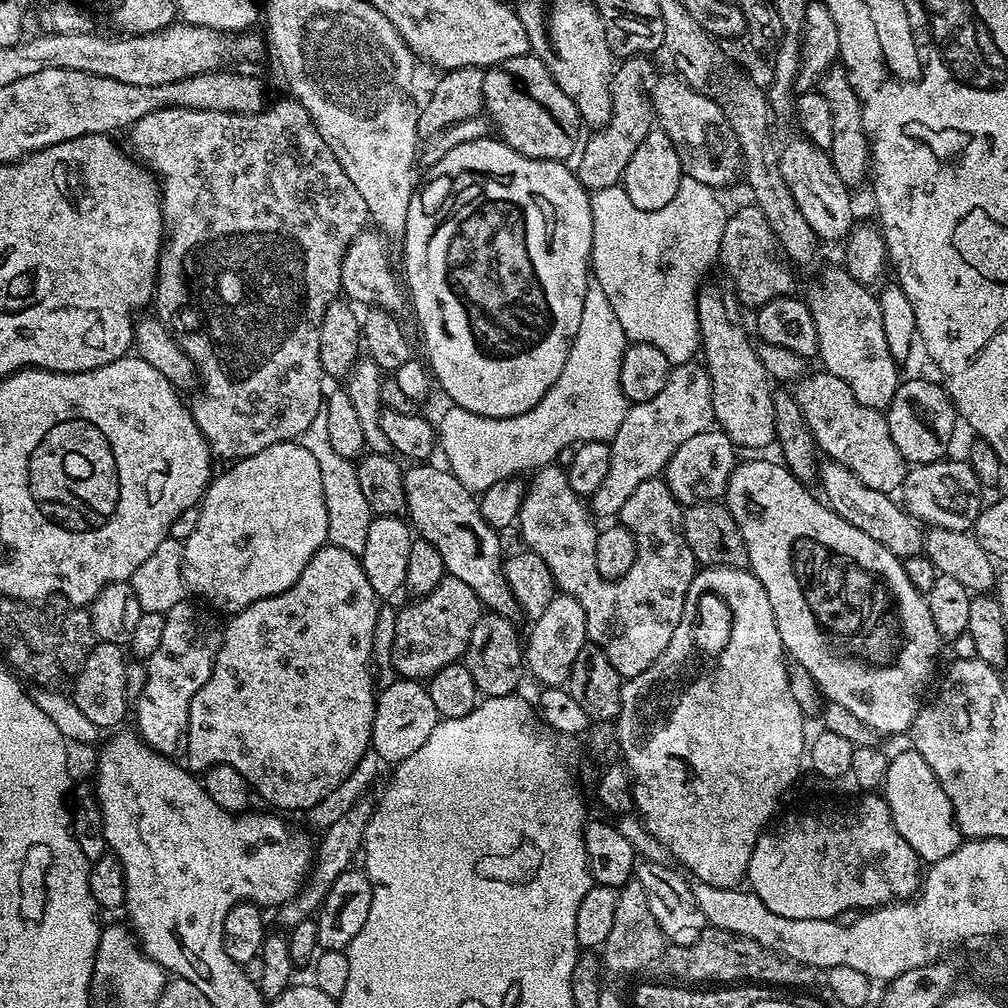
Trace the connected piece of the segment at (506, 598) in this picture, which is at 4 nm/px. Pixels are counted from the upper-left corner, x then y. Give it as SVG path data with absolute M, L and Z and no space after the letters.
M416 462L411 467L404 474L404 506L419 539L430 542L442 554L445 573L466 582L487 611L515 617L516 599L504 577L505 557L500 556L501 533L487 524L473 492L462 486L447 467L435 468L432 462Z

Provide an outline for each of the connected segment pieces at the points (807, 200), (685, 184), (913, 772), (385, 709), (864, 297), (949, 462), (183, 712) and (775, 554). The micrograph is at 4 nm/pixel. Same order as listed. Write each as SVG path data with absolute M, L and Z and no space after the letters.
M807 138L792 140L779 149L782 178L786 178L786 186L790 186L790 194L794 194L794 202L798 202L798 210L802 210L802 218L810 222L810 230L814 230L817 241L847 241L848 233L854 227L852 221L852 196L847 184L838 178L832 165L832 157L825 149Z
M680 177L678 192L659 210L640 210L630 202L623 185L604 187L589 195L591 212L590 270L595 283L602 286L610 306L631 343L648 344L666 355L669 365L689 363L699 351L702 341L697 326L696 298L702 276L717 261L722 233L728 221L728 209L718 198L719 193L697 179Z
M915 750L907 751L889 759L882 795L898 834L910 842L910 850L924 862L941 860L946 854L954 854L962 842L960 828L952 817L950 798L946 798L946 790L942 790L938 778L934 778L934 770L926 766L926 758Z
M397 678L392 685L379 689L372 723L372 742L370 748L377 752L378 758L385 765L401 764L430 734L434 726L441 721L441 716L430 698L427 687L419 680Z
M843 267L828 268L820 276L820 281L806 295L808 309L814 314L814 326L818 330L818 360L821 360L823 371L834 374L854 390L854 398L867 408L887 409L894 398L896 387L902 382L898 362L886 346L886 334L882 330L882 310L875 291L869 290L852 277Z
M945 458L909 467L904 475L902 504L908 515L921 525L967 532L973 527L982 509L982 485L978 474L974 474L974 470L968 465L967 459L952 459Z
M182 599L169 612L163 613L162 638L154 654L146 660L144 685L134 700L135 731L155 752L169 758L185 747L190 702L194 702L194 694L206 686L206 678L210 678L224 637L221 621L216 621L217 617L207 607L191 604L190 600Z
M741 459L730 474L722 500L728 505L734 522L738 522L738 530L742 530L742 538L746 542L748 551L748 568L762 582L766 590L766 598L770 598L770 606L774 610L774 622L778 626L778 634L784 643L785 653L795 663L806 666L806 670L810 670L810 678L814 678L821 693L831 703L846 706L850 714L854 714L881 737L896 736L899 732L907 733L912 727L917 710L921 708L922 701L925 699L924 691L928 688L928 679L936 668L936 655L939 654L942 646L942 639L937 627L934 626L926 595L912 585L910 578L906 578L904 560L901 557L890 554L890 550L886 550L882 542L874 542L870 534L862 534L858 526L850 526L850 522L846 522L832 511L823 499L815 500L804 488L807 487L789 468L784 467L783 463L776 461L775 464L772 460Z

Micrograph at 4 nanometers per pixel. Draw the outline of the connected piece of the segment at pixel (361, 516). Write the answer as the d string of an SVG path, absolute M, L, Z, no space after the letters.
M320 404L314 419L299 438L304 449L314 456L322 477L323 502L327 512L328 541L339 549L361 555L368 535L374 513L369 508L369 502L363 497L362 488L358 483L356 464L335 451L329 439L328 406Z

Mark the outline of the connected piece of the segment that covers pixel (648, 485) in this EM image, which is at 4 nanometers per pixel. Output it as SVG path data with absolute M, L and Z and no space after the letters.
M556 464L539 469L528 482L518 519L520 536L524 539L523 547L529 552L538 554L542 562L550 570L557 589L566 595L572 595L582 604L585 610L587 639L596 644L610 658L610 666L618 670L621 678L637 676L653 664L670 646L670 638L674 638L674 630L682 618L682 610L686 606L686 594L690 590L690 582L694 582L698 565L690 546L686 542L678 521L682 516L682 505L674 498L670 486L662 478L650 479L635 487L634 494L622 505L618 520L634 534L636 557L626 570L626 574L617 580L607 580L598 574L594 551L597 550L597 525L592 519L591 511L585 497L580 496L570 486L567 471Z

